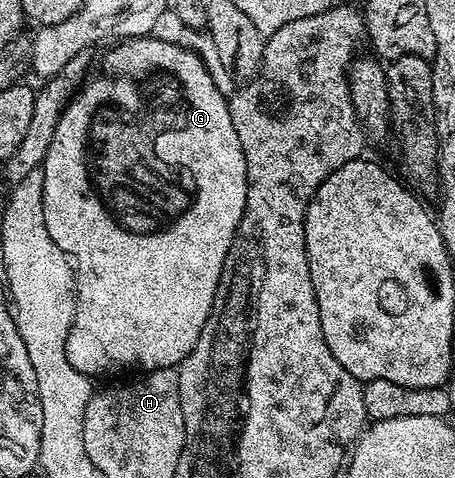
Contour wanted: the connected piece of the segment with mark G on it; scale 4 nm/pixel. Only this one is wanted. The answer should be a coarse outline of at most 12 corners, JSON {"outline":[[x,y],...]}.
{"outline":[[105,52],[42,165],[66,360],[179,367],[246,208],[226,94]]}

